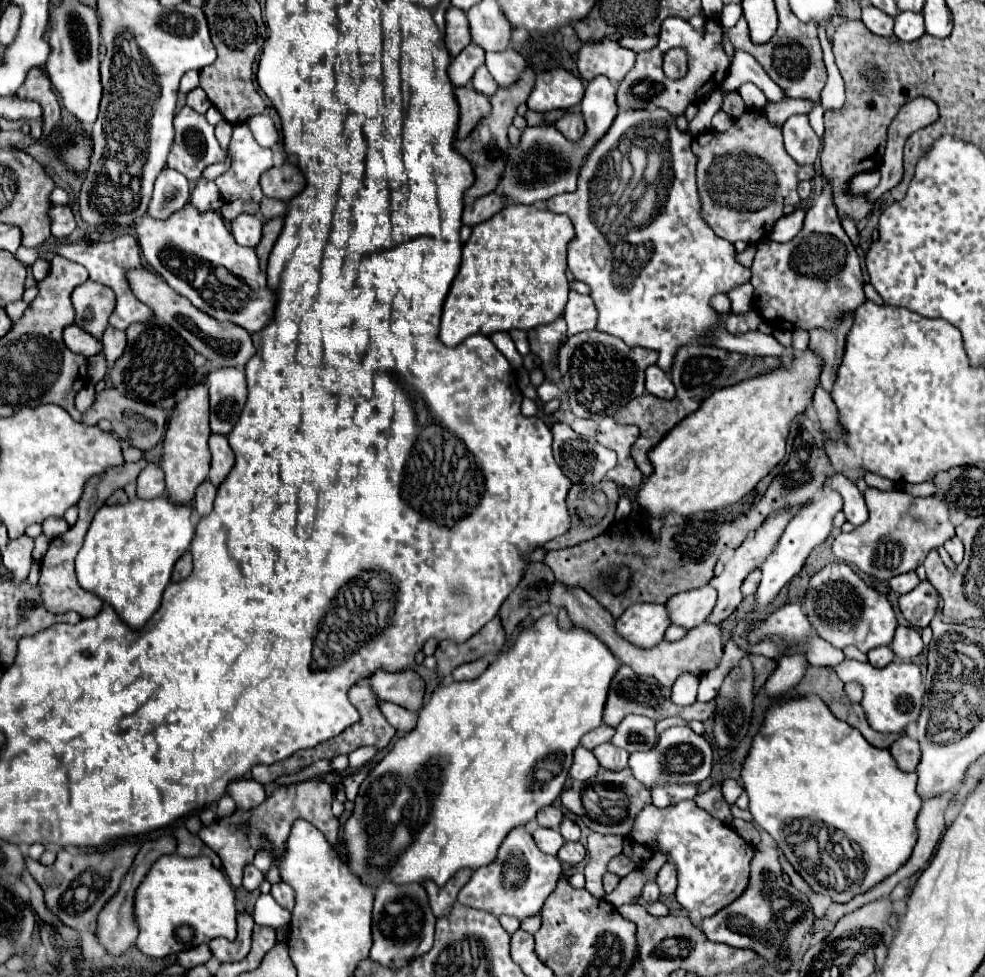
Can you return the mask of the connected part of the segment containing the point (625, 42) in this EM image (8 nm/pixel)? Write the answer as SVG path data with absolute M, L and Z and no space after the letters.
M641 36L641 38L619 38L617 40L619 42L619 46L623 46L623 48L629 48L629 50L633 50L633 52L643 52L643 50L649 50L649 48L653 48L657 42L659 42L659 38L657 36Z

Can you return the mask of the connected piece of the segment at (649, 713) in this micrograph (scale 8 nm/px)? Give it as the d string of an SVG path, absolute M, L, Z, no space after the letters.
M621 666L615 674L615 678L611 680L611 688L609 688L609 696L607 696L607 704L605 704L605 712L603 712L603 722L611 728L619 726L619 722L629 716L629 714L641 714L641 716L647 716L651 720L663 720L663 718L669 718L669 716L679 716L683 720L707 720L711 718L715 712L715 702L695 702L691 706L675 706L671 702L671 688L665 688L661 686L655 678L651 676L639 676L635 674L629 666Z

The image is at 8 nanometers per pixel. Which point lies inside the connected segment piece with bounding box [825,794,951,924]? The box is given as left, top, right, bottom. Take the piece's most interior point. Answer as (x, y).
(930, 826)

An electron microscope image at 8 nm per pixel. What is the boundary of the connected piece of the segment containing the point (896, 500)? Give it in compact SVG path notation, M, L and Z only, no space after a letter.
M877 488L865 490L865 500L869 508L869 518L861 526L855 526L853 532L841 532L833 540L833 554L847 562L855 564L865 574L877 580L891 580L897 574L905 574L923 564L931 548L943 546L945 540L955 536L955 526L949 520L947 504L935 496L915 498L907 492L881 492Z

